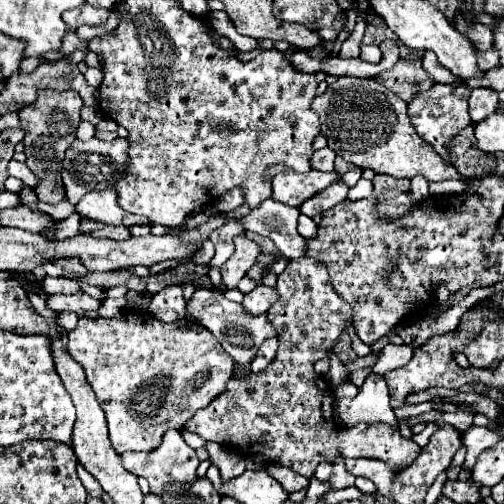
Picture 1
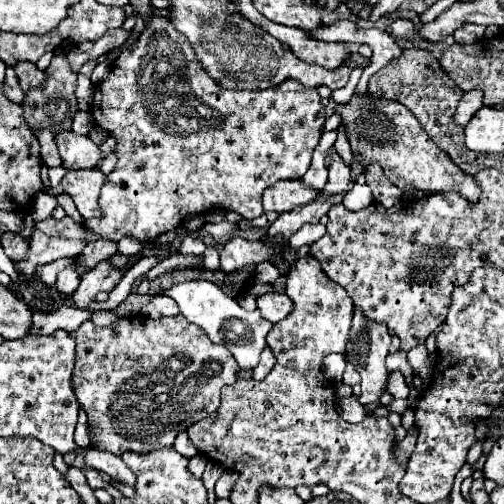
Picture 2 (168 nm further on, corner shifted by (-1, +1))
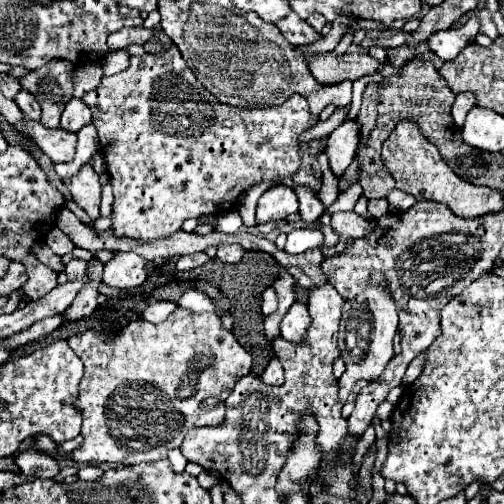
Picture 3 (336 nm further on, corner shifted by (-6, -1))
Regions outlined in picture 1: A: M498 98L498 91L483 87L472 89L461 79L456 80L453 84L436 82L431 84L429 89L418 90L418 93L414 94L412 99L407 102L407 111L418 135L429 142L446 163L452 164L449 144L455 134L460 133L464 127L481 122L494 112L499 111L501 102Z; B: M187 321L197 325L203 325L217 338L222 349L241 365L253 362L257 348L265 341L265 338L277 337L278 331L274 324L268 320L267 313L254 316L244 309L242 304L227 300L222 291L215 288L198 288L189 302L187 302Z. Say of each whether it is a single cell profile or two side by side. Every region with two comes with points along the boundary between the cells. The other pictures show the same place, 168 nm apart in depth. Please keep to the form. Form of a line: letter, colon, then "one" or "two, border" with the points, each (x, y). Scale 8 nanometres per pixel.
A: two, border (473, 89), (467, 97), (467, 103), (469, 118), (474, 123)
B: one

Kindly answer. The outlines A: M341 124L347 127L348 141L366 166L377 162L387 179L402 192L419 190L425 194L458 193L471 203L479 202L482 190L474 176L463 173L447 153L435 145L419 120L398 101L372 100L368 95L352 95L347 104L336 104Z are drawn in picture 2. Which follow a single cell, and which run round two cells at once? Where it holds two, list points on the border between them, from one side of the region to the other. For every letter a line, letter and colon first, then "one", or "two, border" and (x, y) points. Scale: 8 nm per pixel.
A: one

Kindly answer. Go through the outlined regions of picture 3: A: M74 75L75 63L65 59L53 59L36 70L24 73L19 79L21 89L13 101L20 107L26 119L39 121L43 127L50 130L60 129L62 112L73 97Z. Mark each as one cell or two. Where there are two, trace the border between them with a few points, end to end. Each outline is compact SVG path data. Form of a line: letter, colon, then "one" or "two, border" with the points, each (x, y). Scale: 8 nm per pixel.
A: two, border (21, 88), (23, 87), (27, 90), (39, 104), (41, 111), (39, 120)

